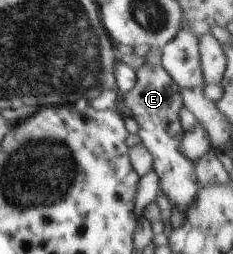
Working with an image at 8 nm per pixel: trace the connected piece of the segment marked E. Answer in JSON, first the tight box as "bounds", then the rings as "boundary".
{"bounds":[124,64,199,214],"boundary":[[[144,64],[135,71],[137,75],[134,88],[124,97],[124,103],[132,111],[138,123],[137,134],[148,151],[153,155],[153,170],[158,174],[162,193],[174,208],[183,214],[197,198],[199,183],[196,179],[195,165],[180,153],[179,145],[185,132],[180,124],[180,108],[183,97],[176,82],[168,75],[162,65]]]}

